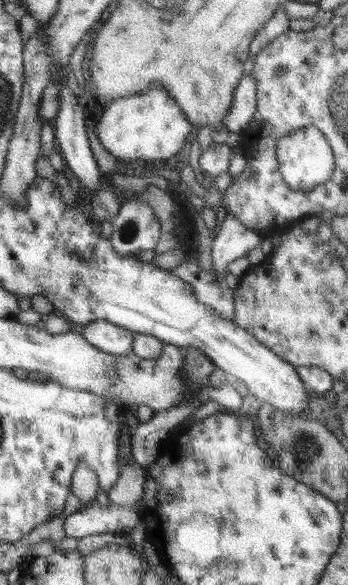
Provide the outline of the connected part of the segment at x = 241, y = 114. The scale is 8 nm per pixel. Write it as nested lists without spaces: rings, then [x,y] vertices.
[[[244,75],[234,90],[234,99],[228,113],[224,116],[222,125],[234,133],[242,130],[252,121],[256,111],[256,84],[253,77]]]

